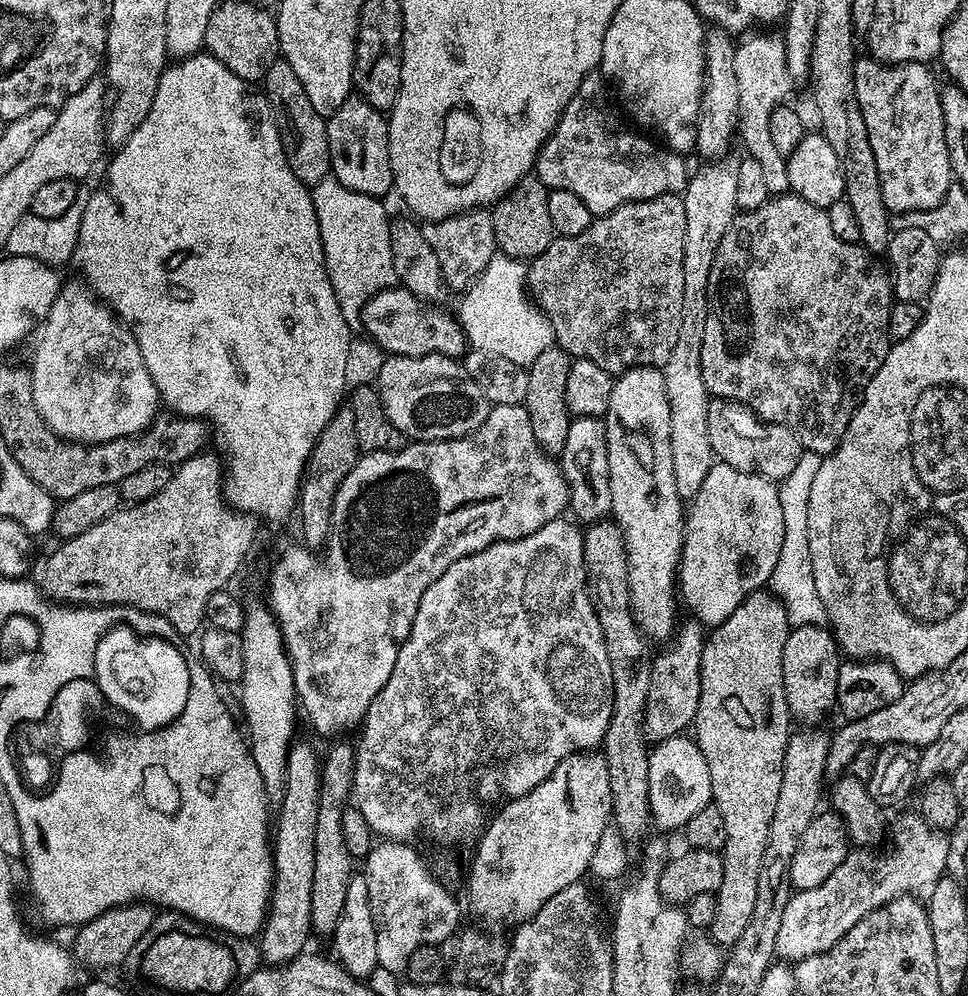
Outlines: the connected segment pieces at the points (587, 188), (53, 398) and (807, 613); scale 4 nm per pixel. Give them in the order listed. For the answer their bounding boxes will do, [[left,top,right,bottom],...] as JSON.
[[534,71,690,218],[30,278,162,446],[770,451,828,628]]

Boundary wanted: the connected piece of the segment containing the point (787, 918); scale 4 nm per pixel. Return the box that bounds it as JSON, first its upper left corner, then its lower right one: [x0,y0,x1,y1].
[776,835,948,962]

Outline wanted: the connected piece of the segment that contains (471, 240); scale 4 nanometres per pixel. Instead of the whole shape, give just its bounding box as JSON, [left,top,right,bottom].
[423,208,498,290]

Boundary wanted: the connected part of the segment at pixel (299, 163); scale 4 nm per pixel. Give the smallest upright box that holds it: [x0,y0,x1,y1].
[262,58,332,186]

